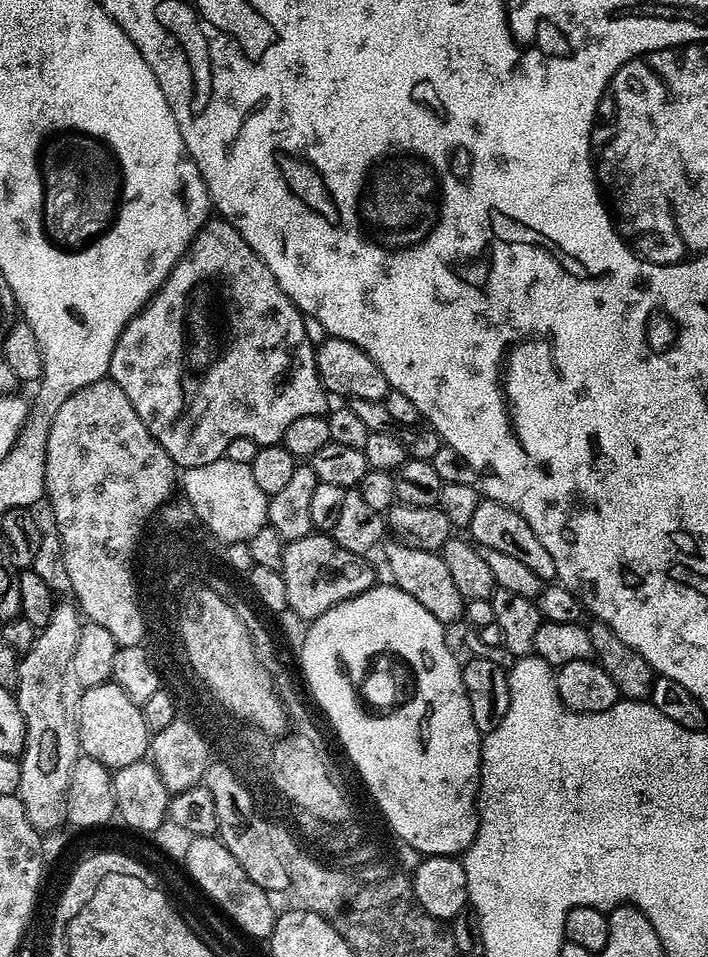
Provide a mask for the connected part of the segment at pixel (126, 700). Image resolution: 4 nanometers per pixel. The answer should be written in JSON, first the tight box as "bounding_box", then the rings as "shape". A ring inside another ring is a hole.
{"bounding_box":[78,682,150,770],"shape":[[[105,682],[85,687],[80,693],[78,719],[80,721],[80,746],[83,755],[102,762],[109,770],[130,766],[130,762],[138,762],[149,755],[150,733],[144,721],[144,709],[141,705],[135,704],[116,683]]]}

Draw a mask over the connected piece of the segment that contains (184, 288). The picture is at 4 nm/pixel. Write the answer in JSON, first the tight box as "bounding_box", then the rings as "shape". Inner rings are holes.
{"bounding_box":[108,218,329,469],"shape":[[[210,218],[198,230],[179,262],[172,267],[171,274],[164,280],[163,286],[154,293],[152,299],[144,306],[143,312],[139,312],[133,320],[125,326],[118,342],[114,346],[114,354],[110,358],[108,376],[130,398],[132,409],[142,418],[142,422],[150,430],[150,434],[160,443],[174,463],[181,469],[197,468],[203,464],[209,464],[224,456],[226,446],[234,438],[250,438],[258,445],[279,444],[284,439],[286,426],[294,422],[294,418],[303,416],[324,416],[329,411],[329,393],[325,392],[320,375],[316,369],[316,349],[314,340],[308,337],[309,325],[306,317],[296,307],[290,297],[278,286],[274,274],[270,274],[268,267],[254,254],[254,250],[246,242],[233,224],[229,224],[223,218]]]}

